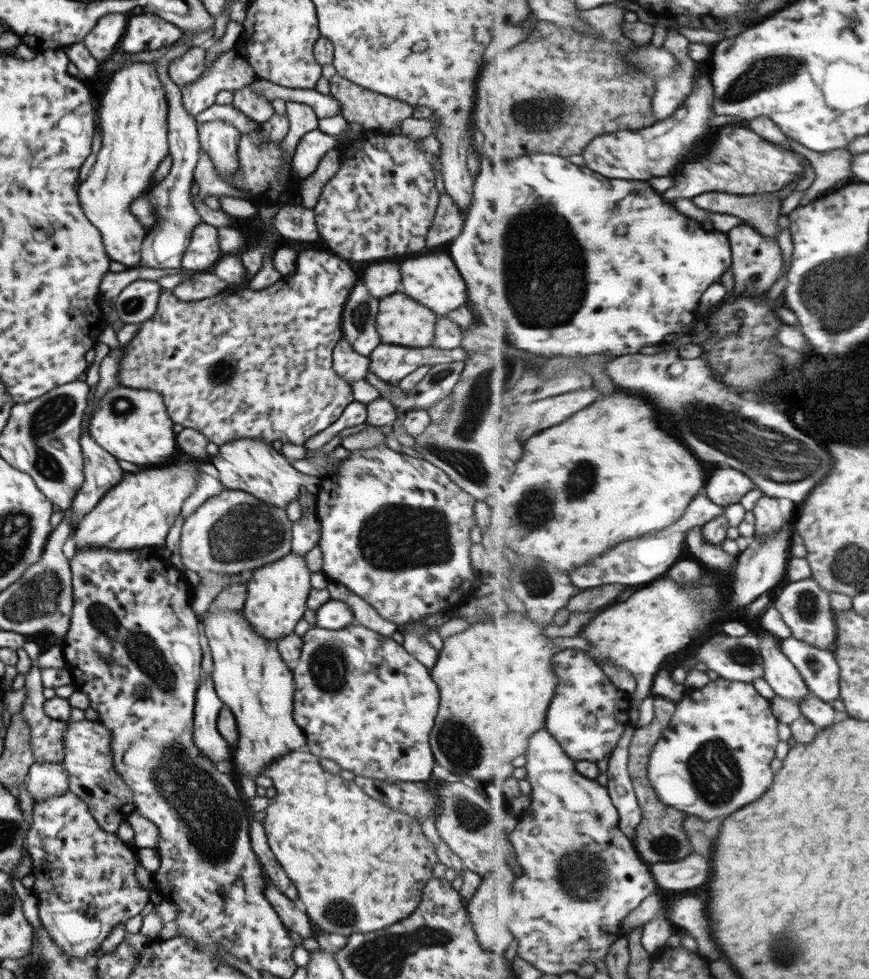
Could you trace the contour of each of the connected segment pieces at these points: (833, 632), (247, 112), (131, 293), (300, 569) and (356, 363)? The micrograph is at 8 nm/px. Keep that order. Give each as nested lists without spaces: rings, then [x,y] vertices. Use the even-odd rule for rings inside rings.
[[[812,577],[805,580],[792,582],[785,581],[783,588],[775,594],[774,608],[780,613],[781,618],[791,628],[793,637],[808,642],[823,650],[835,648],[838,637],[836,614],[831,608],[830,591],[825,590]]]
[[[250,85],[232,91],[232,106],[242,112],[247,118],[254,120],[256,124],[262,125],[269,120],[274,113],[270,102]]]
[[[137,279],[127,284],[111,300],[117,318],[124,324],[136,325],[151,318],[161,291],[156,281]]]
[[[287,553],[246,575],[246,599],[240,610],[243,618],[249,621],[257,635],[269,642],[275,643],[278,638],[293,633],[296,622],[307,610],[306,600],[312,589],[309,585],[311,573],[305,564],[304,555]]]
[[[343,336],[336,342],[332,348],[332,369],[338,377],[345,379],[345,382],[361,380],[368,371],[368,357],[357,354],[352,349],[350,342]]]

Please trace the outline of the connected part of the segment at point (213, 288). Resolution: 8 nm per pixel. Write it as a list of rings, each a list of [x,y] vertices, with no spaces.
[[[190,272],[186,273],[186,277],[171,291],[178,299],[193,302],[216,295],[227,286],[224,280],[213,274]]]

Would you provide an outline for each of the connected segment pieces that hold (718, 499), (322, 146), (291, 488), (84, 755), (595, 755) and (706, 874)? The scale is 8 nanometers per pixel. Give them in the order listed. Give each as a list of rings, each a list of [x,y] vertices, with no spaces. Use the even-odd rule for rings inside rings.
[[[725,466],[710,476],[706,494],[714,504],[727,507],[741,503],[744,496],[756,487],[747,474]]]
[[[317,129],[303,134],[292,154],[289,170],[299,179],[307,178],[315,170],[317,162],[325,156],[325,152],[335,148],[341,137],[331,137]]]
[[[242,438],[226,442],[219,446],[216,455],[206,460],[206,467],[215,474],[224,490],[249,493],[253,498],[275,508],[285,508],[289,502],[297,499],[301,486],[315,494],[321,482],[321,477],[297,473],[288,459],[263,439]]]
[[[83,719],[70,721],[64,730],[63,758],[68,772],[68,790],[77,795],[87,806],[97,824],[110,834],[131,814],[133,806],[129,796],[130,788],[121,780],[113,768],[109,746],[111,733],[101,723]]]
[[[565,649],[556,654],[554,658],[554,669],[556,670],[560,684],[553,697],[552,704],[548,710],[546,729],[556,736],[561,746],[568,755],[576,762],[586,760],[599,763],[604,758],[611,758],[613,751],[617,748],[625,729],[631,724],[630,709],[633,704],[632,695],[612,681],[604,673],[587,651],[581,649]]]
[[[695,852],[681,861],[652,863],[650,869],[658,886],[667,890],[697,888],[711,878],[711,860]]]

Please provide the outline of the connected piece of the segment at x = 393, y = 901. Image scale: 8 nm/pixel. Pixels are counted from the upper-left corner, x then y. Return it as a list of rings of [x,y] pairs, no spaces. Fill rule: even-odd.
[[[305,749],[295,750],[291,754],[281,755],[271,762],[265,763],[265,766],[260,772],[261,775],[267,776],[271,779],[272,786],[270,790],[270,800],[265,809],[265,816],[262,820],[264,833],[270,851],[274,854],[275,860],[279,866],[285,870],[287,878],[297,888],[297,896],[303,904],[298,904],[303,912],[308,916],[311,924],[315,924],[319,929],[325,930],[328,934],[341,934],[345,937],[351,933],[363,934],[366,932],[373,932],[374,930],[381,930],[393,922],[399,922],[407,918],[409,914],[415,910],[421,898],[421,888],[425,886],[425,882],[431,877],[431,868],[438,862],[435,854],[435,847],[429,842],[429,839],[422,833],[420,825],[418,825],[414,818],[407,816],[400,810],[391,808],[385,803],[376,801],[374,798],[367,796],[354,782],[345,780],[339,775],[331,774],[323,771],[319,765],[319,758],[313,754],[309,754]]]

